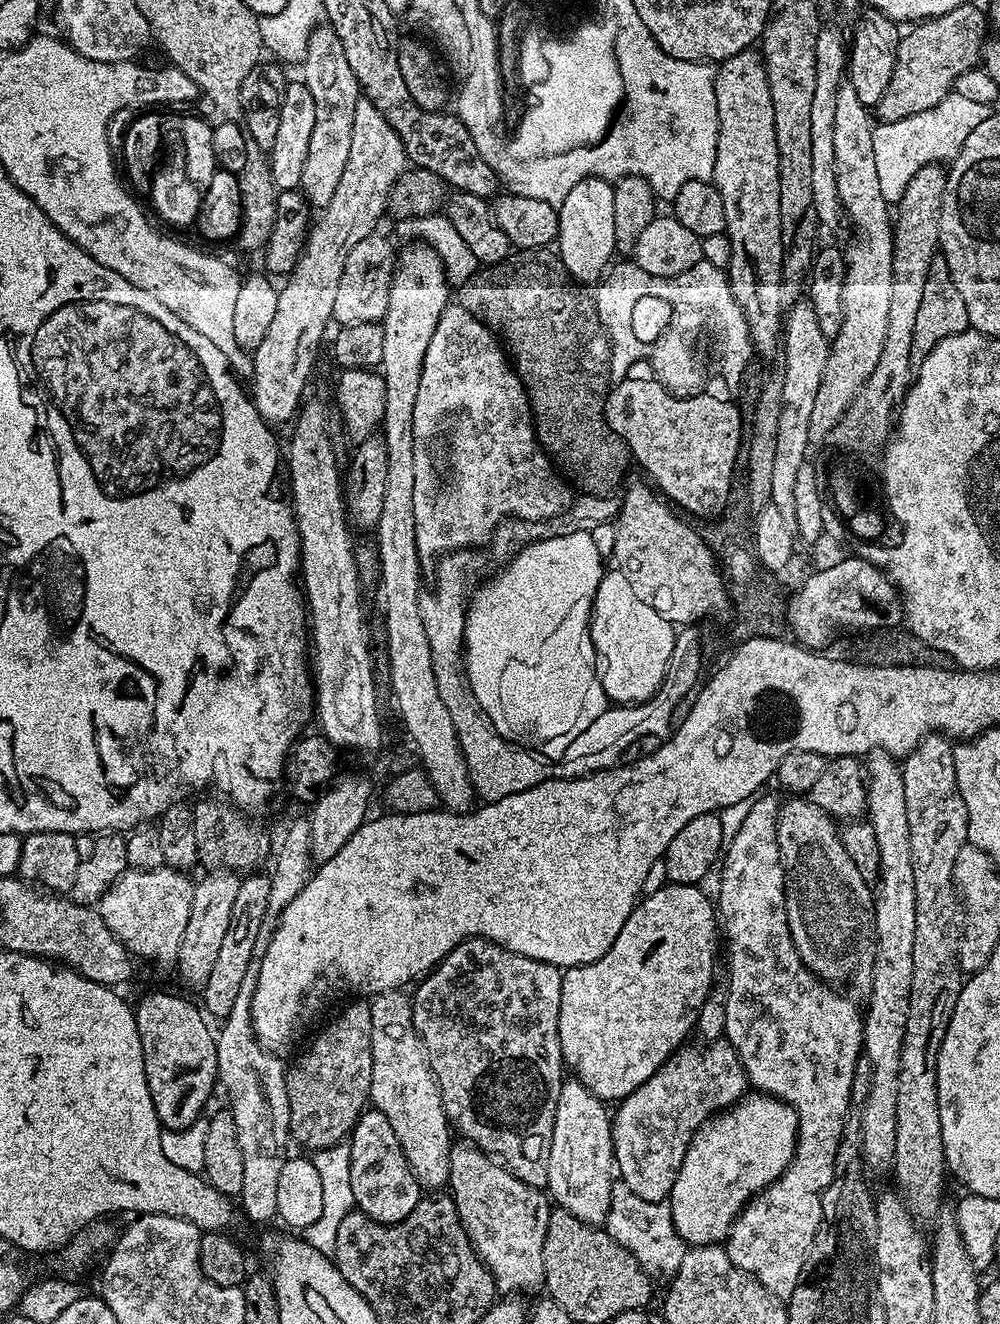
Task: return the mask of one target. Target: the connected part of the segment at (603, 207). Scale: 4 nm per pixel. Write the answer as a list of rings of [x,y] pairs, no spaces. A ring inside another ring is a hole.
[[[587,176],[570,194],[566,194],[564,201],[558,205],[558,231],[555,243],[560,244],[558,255],[566,270],[577,282],[596,282],[605,275],[610,261],[617,255],[614,242],[614,184],[611,180],[604,180],[601,176]]]

